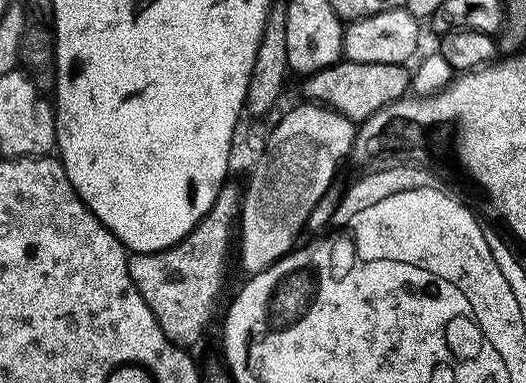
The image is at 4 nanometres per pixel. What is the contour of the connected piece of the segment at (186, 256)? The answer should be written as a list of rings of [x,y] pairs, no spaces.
[[[225,181],[211,210],[184,239],[163,251],[128,255],[128,273],[132,284],[156,315],[165,337],[173,344],[191,348],[200,340],[213,316],[225,280],[229,248],[231,246],[232,249],[241,213],[242,191],[240,183]]]

